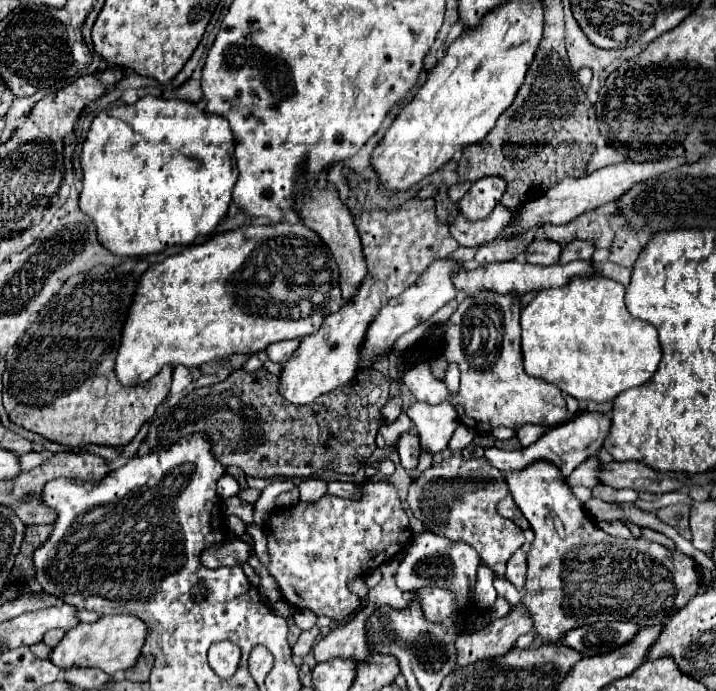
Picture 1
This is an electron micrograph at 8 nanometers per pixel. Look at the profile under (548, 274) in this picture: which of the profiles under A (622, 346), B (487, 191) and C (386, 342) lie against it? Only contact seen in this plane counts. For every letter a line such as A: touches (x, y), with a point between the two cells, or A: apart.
A: touches (567, 283)
B: apart
C: touches (454, 282)

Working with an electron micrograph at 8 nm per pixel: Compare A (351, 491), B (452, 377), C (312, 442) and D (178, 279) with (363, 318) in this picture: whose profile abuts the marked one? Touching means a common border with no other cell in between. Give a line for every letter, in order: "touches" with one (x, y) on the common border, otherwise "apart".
A: apart
B: apart
C: touches (317, 397)
D: touches (323, 321)

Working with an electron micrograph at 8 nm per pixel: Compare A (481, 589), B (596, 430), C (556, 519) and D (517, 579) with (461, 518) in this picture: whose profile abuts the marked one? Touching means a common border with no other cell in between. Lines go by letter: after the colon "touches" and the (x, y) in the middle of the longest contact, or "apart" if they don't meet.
A: touches (490, 569)
B: touches (493, 465)
C: touches (506, 484)
D: touches (508, 560)

